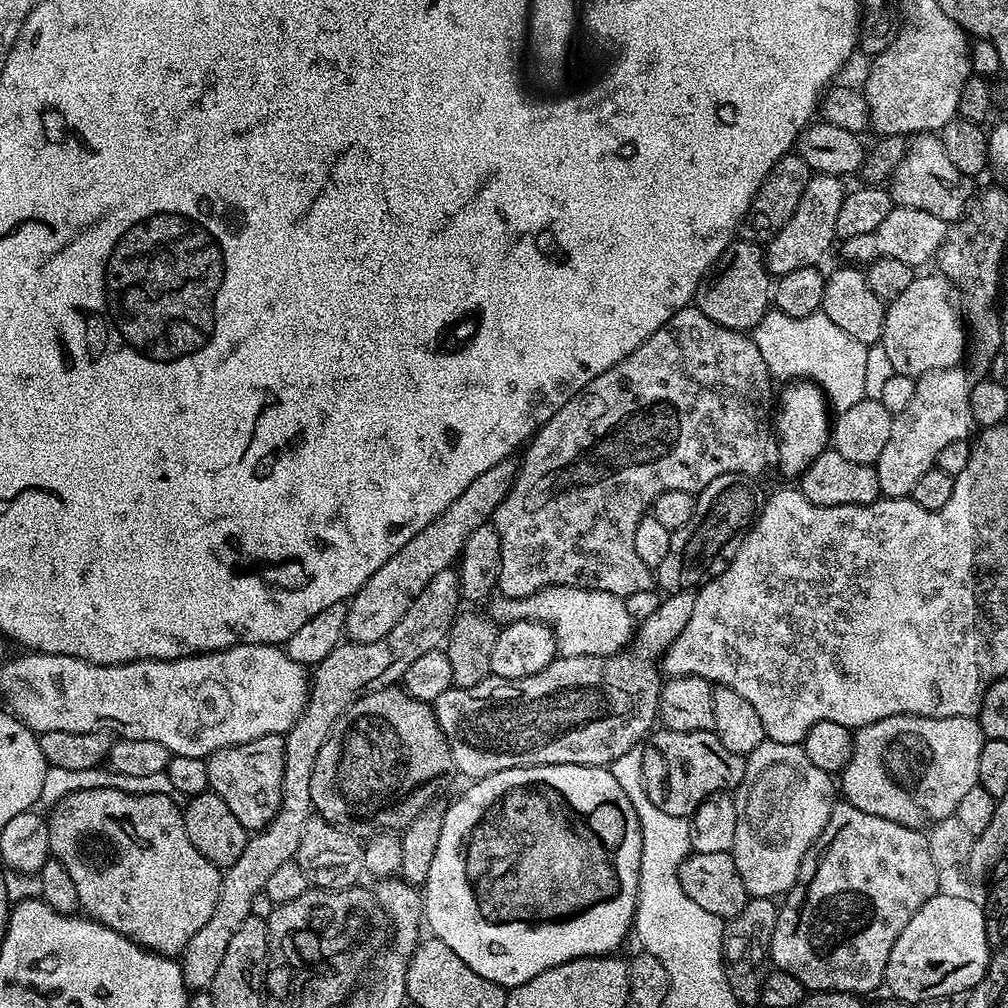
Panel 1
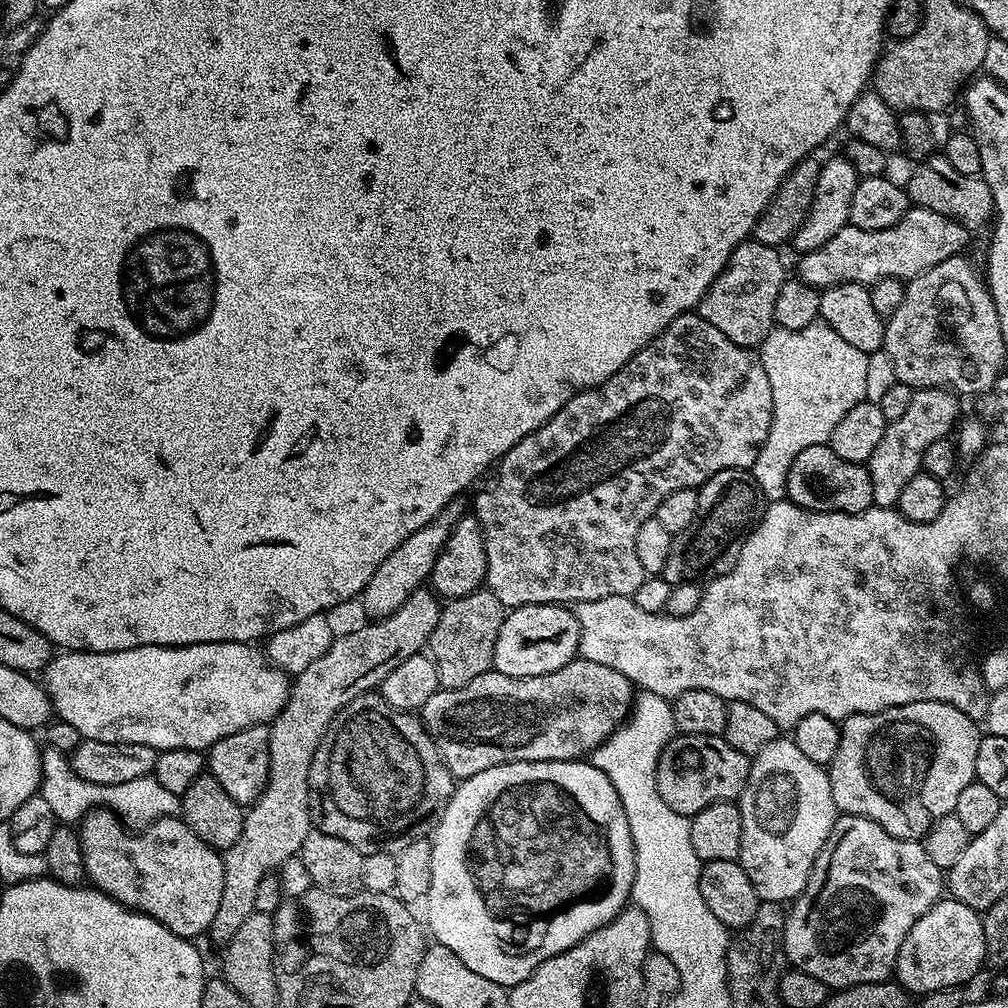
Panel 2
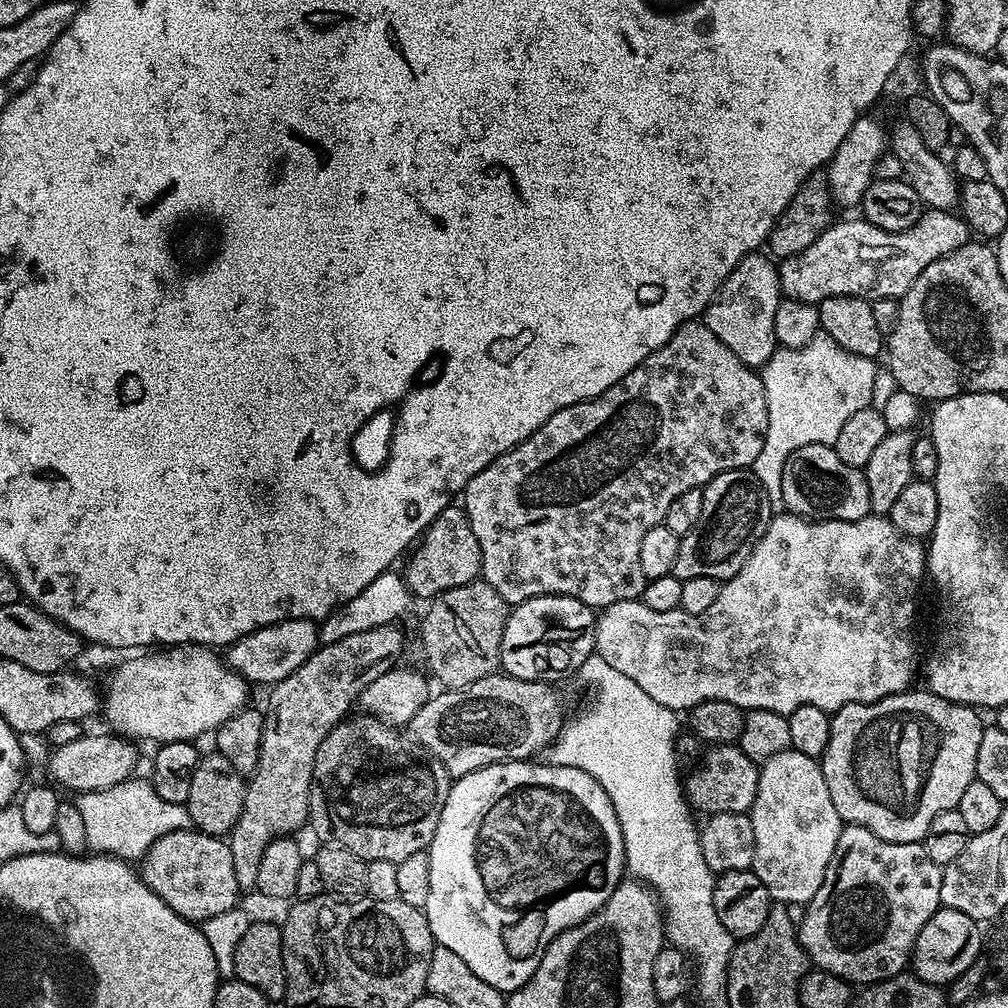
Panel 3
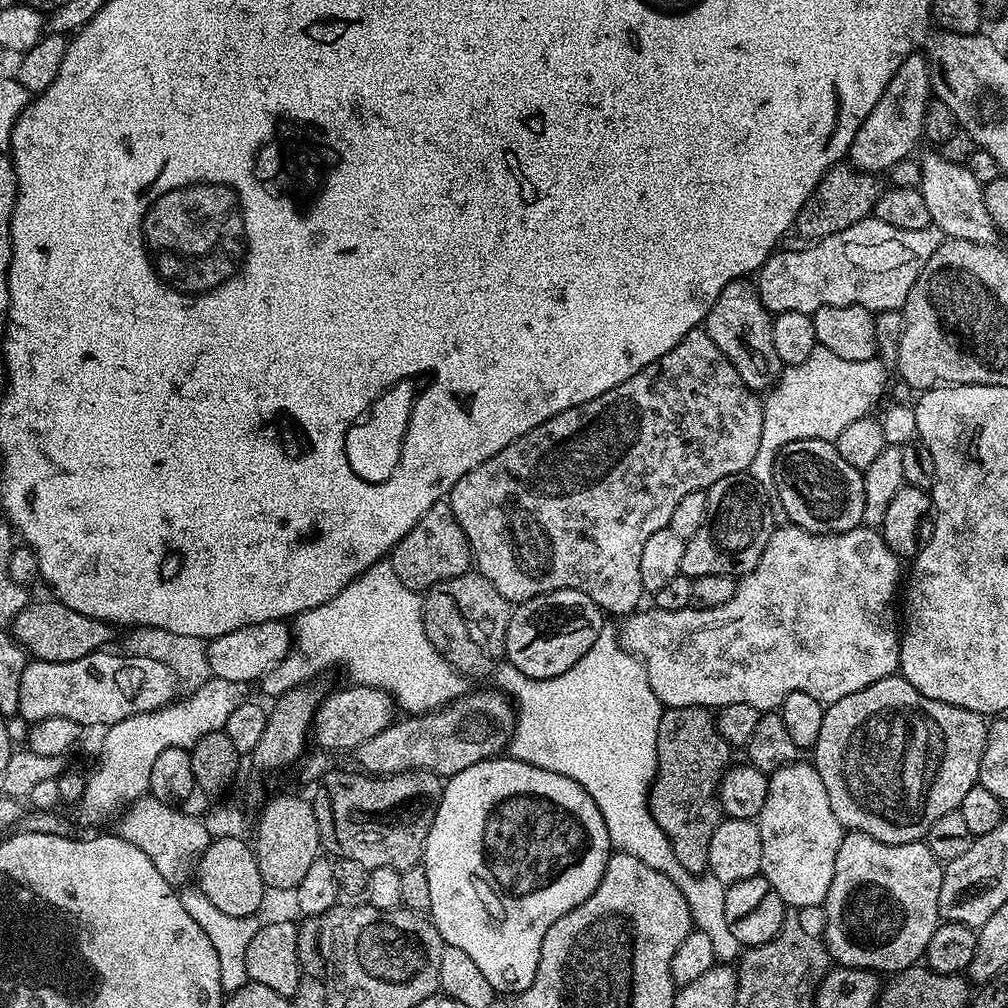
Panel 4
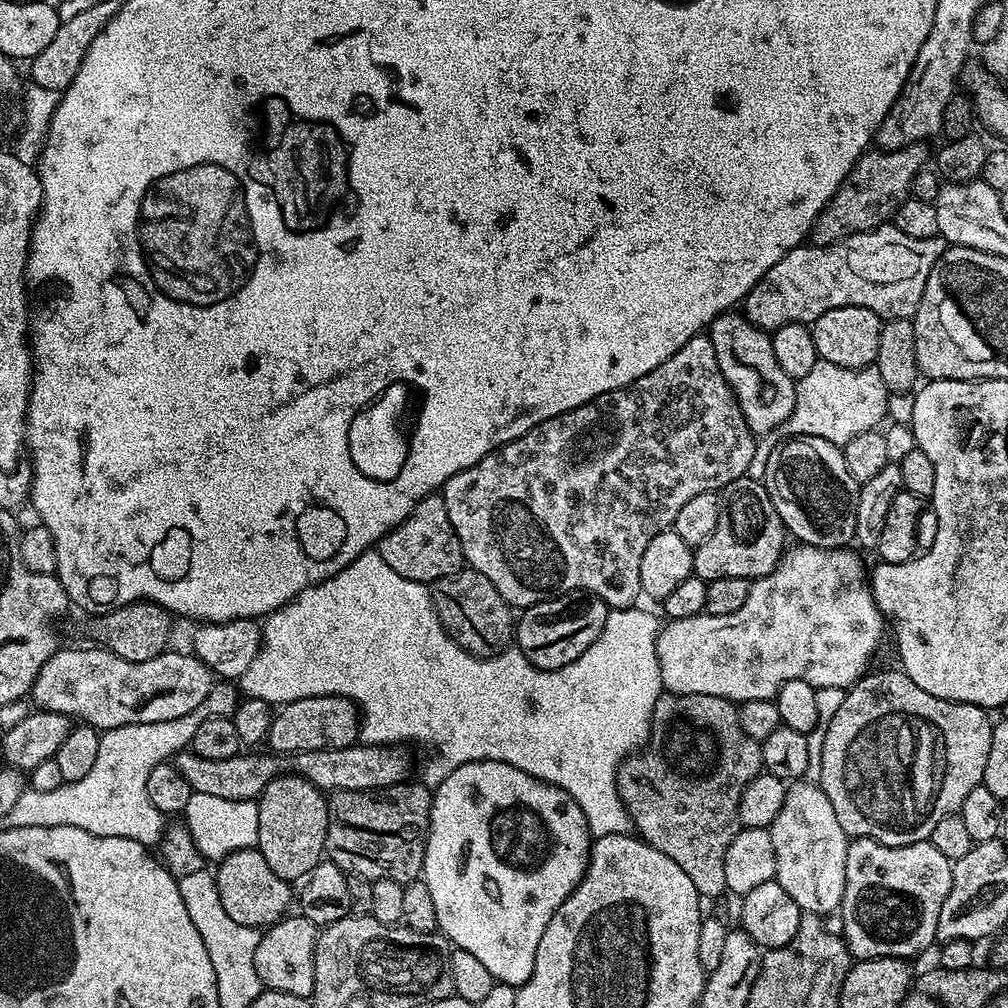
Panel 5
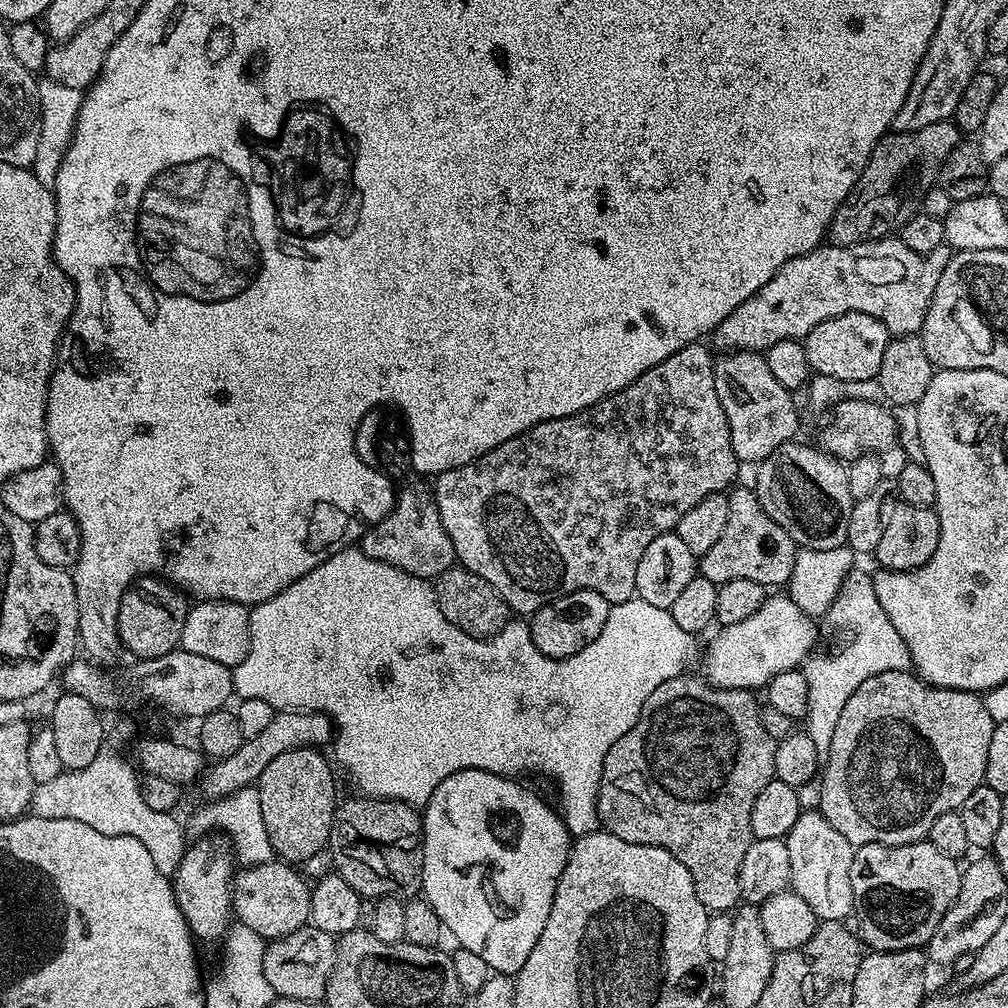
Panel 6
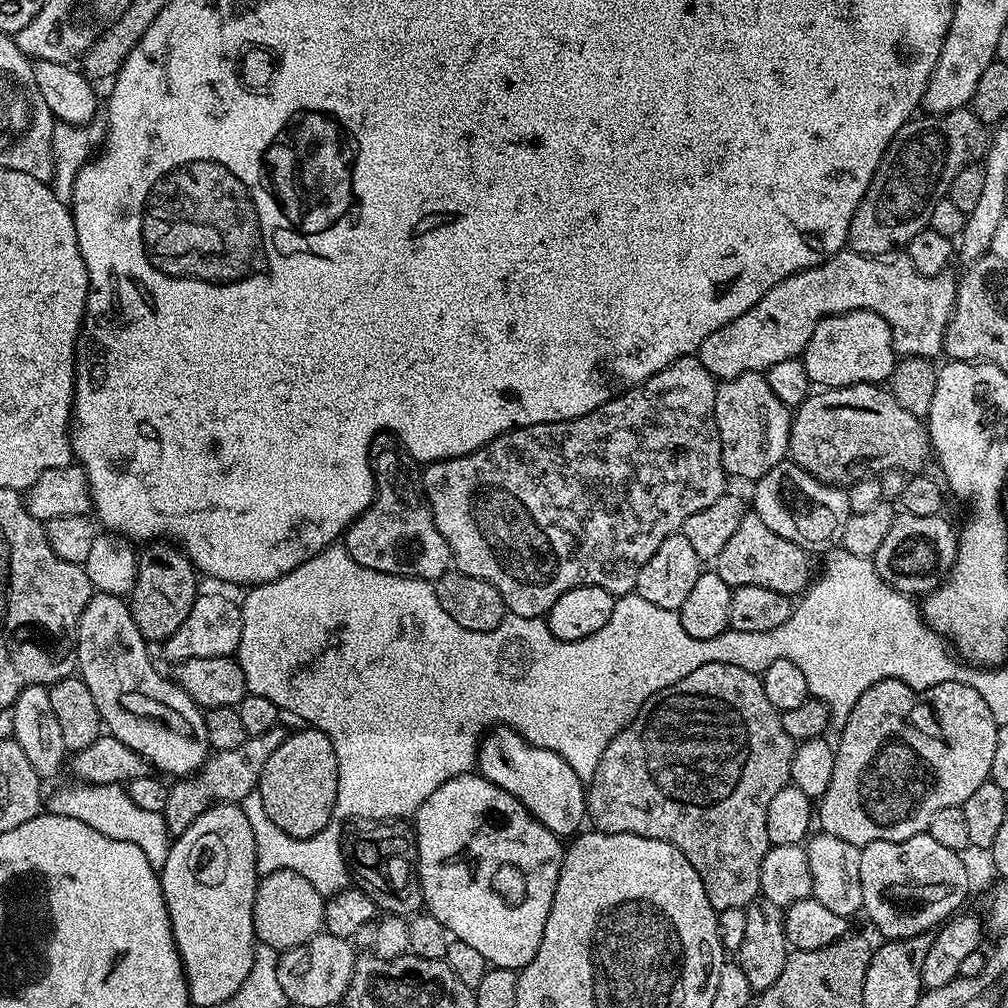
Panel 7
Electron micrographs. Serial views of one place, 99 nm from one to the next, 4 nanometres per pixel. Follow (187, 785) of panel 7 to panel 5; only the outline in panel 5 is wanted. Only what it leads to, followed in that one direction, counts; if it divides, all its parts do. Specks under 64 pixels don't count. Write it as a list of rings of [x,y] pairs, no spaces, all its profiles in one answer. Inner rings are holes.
[[[315,696],[314,698],[298,698],[298,702],[283,705],[273,715],[272,724],[268,727],[266,744],[276,754],[291,754],[294,752],[309,752],[310,750],[326,750],[327,748],[349,748],[357,743],[362,727],[362,717],[353,700],[341,696]]]

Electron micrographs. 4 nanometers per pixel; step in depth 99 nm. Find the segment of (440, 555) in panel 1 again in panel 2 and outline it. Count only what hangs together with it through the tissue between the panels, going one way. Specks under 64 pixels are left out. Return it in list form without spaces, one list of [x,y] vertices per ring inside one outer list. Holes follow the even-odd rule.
[[[464,498],[451,500],[429,524],[422,526],[422,530],[410,534],[410,538],[406,538],[406,542],[402,542],[402,546],[398,546],[398,550],[394,550],[394,554],[390,554],[390,558],[386,558],[386,562],[382,562],[378,570],[374,570],[374,578],[370,578],[362,593],[364,608],[372,615],[369,617],[383,618],[396,612],[404,605],[406,598],[414,594],[417,588],[431,577],[434,562],[438,562],[440,551],[444,549],[452,536],[453,528],[464,519],[469,508],[469,501],[467,504]]]

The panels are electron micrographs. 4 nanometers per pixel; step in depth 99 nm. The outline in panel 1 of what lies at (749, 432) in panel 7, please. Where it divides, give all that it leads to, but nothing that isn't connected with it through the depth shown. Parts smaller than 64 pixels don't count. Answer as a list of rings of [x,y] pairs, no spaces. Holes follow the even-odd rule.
[[[733,238],[704,275],[704,280],[696,291],[694,306],[720,326],[747,333],[756,328],[758,322],[770,311],[773,296],[774,280],[768,271],[765,249],[753,240]]]

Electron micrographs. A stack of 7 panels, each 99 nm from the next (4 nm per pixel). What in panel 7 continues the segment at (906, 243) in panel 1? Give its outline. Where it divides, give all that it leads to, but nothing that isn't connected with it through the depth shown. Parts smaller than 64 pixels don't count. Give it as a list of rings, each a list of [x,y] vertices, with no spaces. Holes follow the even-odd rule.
[[[845,250],[837,256],[831,256],[825,264],[795,272],[793,276],[771,288],[753,308],[746,310],[746,314],[734,318],[734,322],[722,326],[722,330],[714,330],[714,334],[710,334],[710,338],[706,338],[698,349],[700,361],[720,382],[733,380],[747,372],[767,373],[774,362],[797,359],[810,342],[810,334],[814,334],[814,326],[818,326],[818,322],[822,322],[827,316],[858,310],[870,310],[886,318],[886,322],[892,327],[892,341],[901,357],[939,357],[944,350],[944,335],[948,322],[952,319],[952,309],[956,306],[957,277],[952,277],[951,271],[937,276],[923,276],[918,274],[918,270],[914,270],[907,258],[892,259],[896,258],[863,256]]]

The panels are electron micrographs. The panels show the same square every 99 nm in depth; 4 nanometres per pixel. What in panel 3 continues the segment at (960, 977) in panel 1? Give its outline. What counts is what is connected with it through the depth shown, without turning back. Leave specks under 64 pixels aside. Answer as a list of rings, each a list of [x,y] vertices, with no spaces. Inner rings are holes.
[[[941,906],[930,922],[922,926],[922,934],[918,934],[910,961],[911,971],[931,984],[951,984],[954,978],[958,978],[958,974],[970,970],[970,966],[981,959],[980,928],[981,925],[962,914],[962,910]]]

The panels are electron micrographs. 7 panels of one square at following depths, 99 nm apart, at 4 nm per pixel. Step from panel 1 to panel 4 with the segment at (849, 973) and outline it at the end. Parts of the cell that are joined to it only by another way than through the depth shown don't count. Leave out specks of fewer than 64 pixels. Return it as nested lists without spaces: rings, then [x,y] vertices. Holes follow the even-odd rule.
[[[848,832],[838,846],[834,878],[822,905],[822,939],[829,957],[841,968],[871,968],[877,974],[895,974],[919,965],[941,923],[938,893],[942,890],[943,873],[944,864],[930,854],[927,843],[887,844],[861,832]]]

